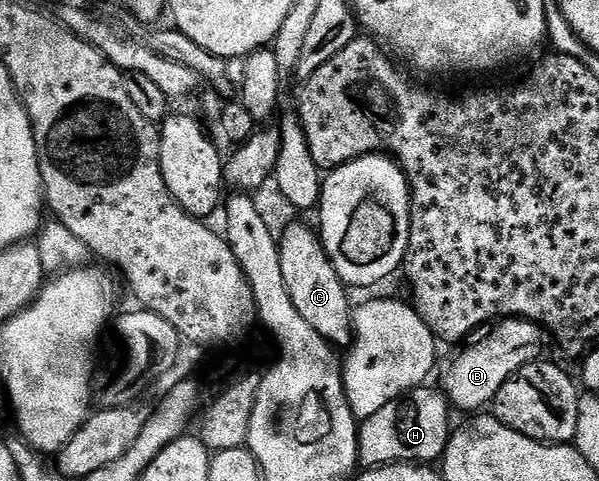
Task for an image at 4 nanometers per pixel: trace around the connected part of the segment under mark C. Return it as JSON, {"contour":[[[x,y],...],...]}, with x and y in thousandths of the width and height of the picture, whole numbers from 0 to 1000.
{"contour":[[[487,466],[466,493],[471,578],[477,578],[477,603],[491,644],[538,694],[538,703],[556,719],[586,717],[591,705],[591,632],[581,626],[583,601],[568,584],[558,561],[533,489],[508,466]]]}

